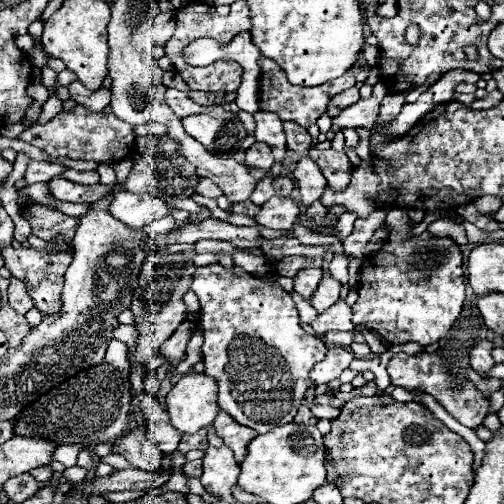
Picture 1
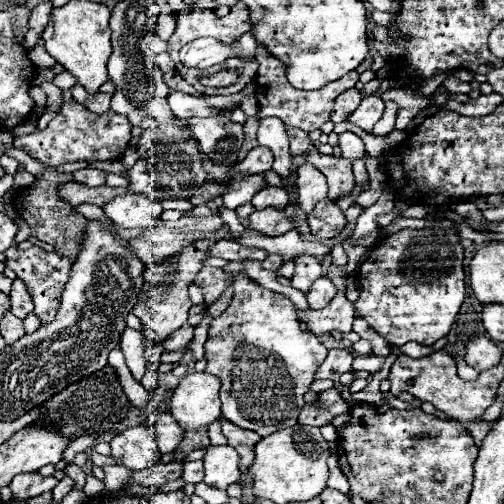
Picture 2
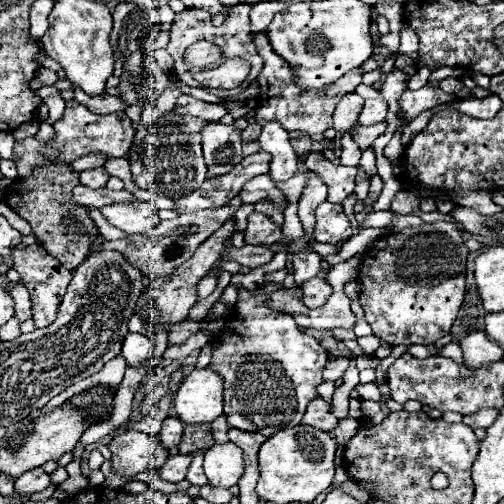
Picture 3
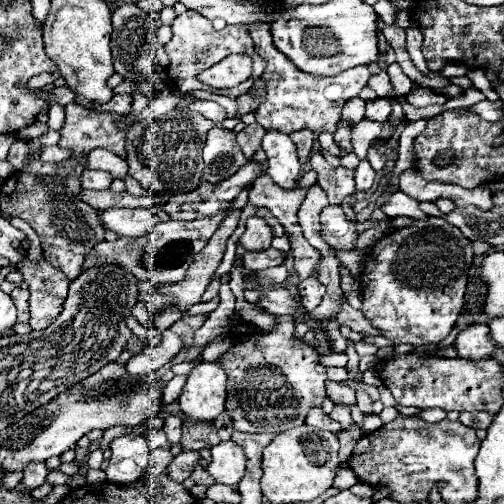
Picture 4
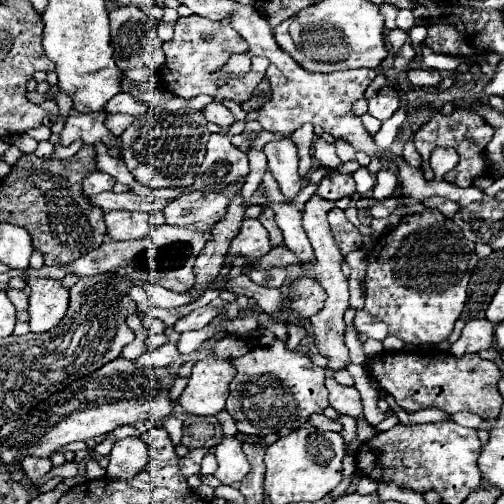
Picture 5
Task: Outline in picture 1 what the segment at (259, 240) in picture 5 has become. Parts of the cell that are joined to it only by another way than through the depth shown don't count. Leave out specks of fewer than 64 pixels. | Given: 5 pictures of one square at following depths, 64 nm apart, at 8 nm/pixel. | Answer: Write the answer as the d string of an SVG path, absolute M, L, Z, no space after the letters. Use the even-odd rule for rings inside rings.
M272 196L256 214L256 222L266 226L266 228L274 228L274 230L290 230L294 220L298 218L300 208L294 196Z

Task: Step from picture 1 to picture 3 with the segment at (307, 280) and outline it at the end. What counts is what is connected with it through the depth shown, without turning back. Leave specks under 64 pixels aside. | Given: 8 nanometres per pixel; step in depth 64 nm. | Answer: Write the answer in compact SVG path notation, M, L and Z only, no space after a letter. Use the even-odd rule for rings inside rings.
M302 248L302 250L298 250L298 254L294 254L292 266L294 266L294 282L296 282L296 286L302 286L304 280L316 278L320 274L322 256L310 248Z

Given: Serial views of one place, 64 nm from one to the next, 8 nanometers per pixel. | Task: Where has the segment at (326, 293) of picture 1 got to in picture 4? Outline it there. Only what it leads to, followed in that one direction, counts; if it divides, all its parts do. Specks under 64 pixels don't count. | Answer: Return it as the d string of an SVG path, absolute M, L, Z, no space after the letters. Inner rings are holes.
M316 276L298 282L300 304L302 304L308 312L312 312L312 310L320 304L320 300L324 298L324 294L326 294L326 288L324 288L324 284L320 284L320 280L318 280Z

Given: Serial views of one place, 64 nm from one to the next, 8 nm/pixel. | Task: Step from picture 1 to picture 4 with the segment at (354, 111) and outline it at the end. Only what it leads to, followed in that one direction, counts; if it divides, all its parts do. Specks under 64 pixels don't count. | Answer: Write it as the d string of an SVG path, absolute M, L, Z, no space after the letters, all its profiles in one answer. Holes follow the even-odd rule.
M374 98L374 100L366 102L366 116L364 118L376 120L376 122L386 122L390 112L392 112L392 106L384 98Z

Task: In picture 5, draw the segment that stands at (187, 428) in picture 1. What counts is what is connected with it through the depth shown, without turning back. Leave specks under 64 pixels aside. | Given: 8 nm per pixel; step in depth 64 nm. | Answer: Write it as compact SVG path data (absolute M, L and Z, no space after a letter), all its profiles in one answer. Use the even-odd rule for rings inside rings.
M208 356L194 364L188 386L184 388L178 404L194 416L216 416L224 410L228 398L228 384L236 370L230 358Z

